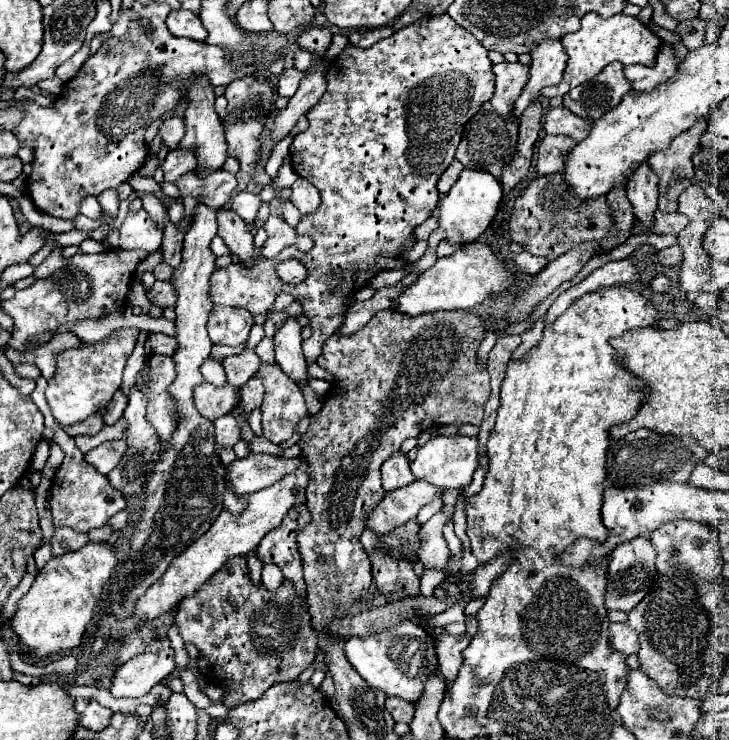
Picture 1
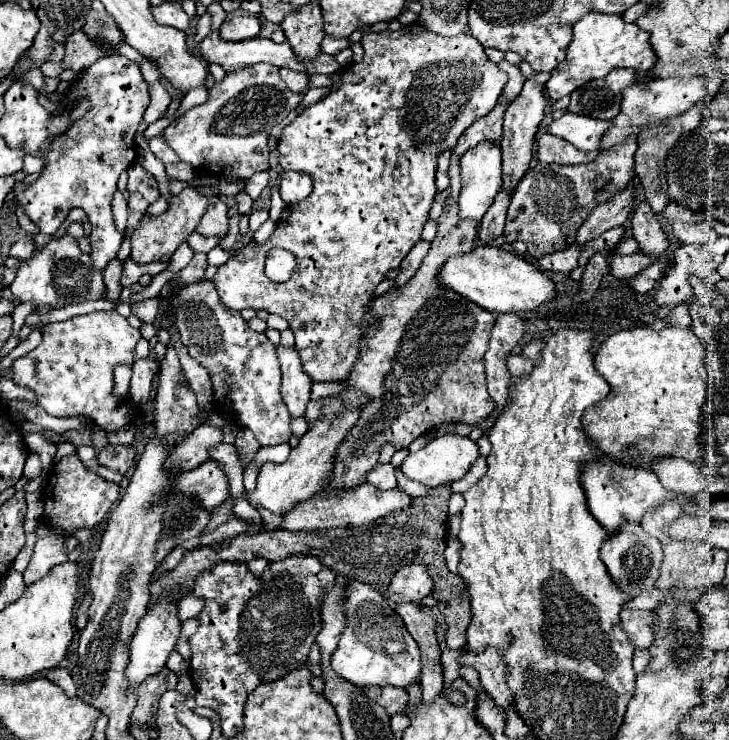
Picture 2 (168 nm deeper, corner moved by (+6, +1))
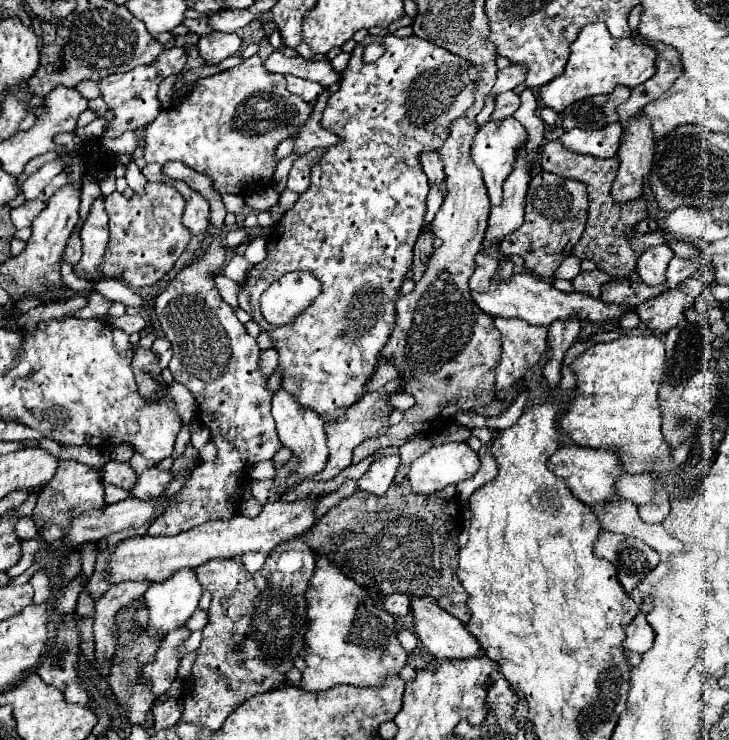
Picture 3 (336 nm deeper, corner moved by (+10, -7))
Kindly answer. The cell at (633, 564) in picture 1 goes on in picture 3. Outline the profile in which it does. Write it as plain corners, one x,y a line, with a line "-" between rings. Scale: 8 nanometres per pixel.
600,531
594,553
608,559
618,569
618,579
626,593
630,593
660,563
660,555
640,539
610,531

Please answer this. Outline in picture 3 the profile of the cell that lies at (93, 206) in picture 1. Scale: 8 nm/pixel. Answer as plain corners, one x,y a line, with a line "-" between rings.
73,233
67,242
63,263
75,266
82,257
82,242
79,234

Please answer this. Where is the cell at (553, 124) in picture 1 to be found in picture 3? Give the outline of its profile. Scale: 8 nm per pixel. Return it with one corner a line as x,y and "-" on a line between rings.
610,123
596,131
586,131
586,129
564,131
564,135
560,137
560,143
572,153
604,159
604,157
616,155
620,135
622,135
620,123

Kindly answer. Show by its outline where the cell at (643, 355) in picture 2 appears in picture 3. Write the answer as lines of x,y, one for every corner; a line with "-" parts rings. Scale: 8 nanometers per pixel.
624,335
610,343
598,343
584,351
574,363
576,397
560,417
562,429
576,445
588,449
614,451
624,463
626,473
658,471
674,467
672,451
662,439
662,411
658,389
664,379
666,349
660,337

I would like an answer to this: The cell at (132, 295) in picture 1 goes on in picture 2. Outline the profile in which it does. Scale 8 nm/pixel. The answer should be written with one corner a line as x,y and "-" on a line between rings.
116,189
114,197
112,197
112,209
114,209
114,221
116,221
116,227
118,231
124,233
124,225
128,221
128,203
126,203
126,197
122,191

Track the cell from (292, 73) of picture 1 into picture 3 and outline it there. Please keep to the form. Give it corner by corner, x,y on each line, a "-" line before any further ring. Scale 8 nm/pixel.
286,75
286,87
288,87
290,93
302,97
304,101
316,99
322,93
322,85
318,85
314,81
306,81
306,79
294,77
294,75

